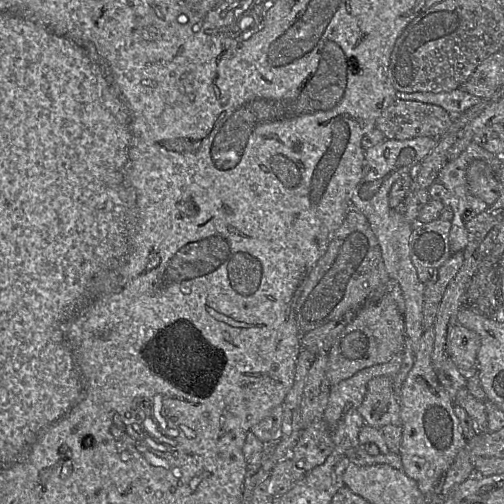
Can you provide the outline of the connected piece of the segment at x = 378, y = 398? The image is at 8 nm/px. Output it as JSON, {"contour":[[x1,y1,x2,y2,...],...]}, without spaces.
{"contour":[[379,376,371,379,359,412,366,425,382,428,386,425,401,425,400,403,393,390,393,379]]}

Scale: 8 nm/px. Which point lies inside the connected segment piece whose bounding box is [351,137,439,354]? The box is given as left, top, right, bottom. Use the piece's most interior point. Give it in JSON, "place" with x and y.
{"place":[385,162]}

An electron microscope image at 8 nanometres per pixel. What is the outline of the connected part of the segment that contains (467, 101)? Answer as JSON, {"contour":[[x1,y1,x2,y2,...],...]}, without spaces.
{"contour":[[455,89,450,92,406,93,397,91,396,97,401,100,412,100,438,105,452,116,465,112,483,100,483,98,471,95,461,89]]}

